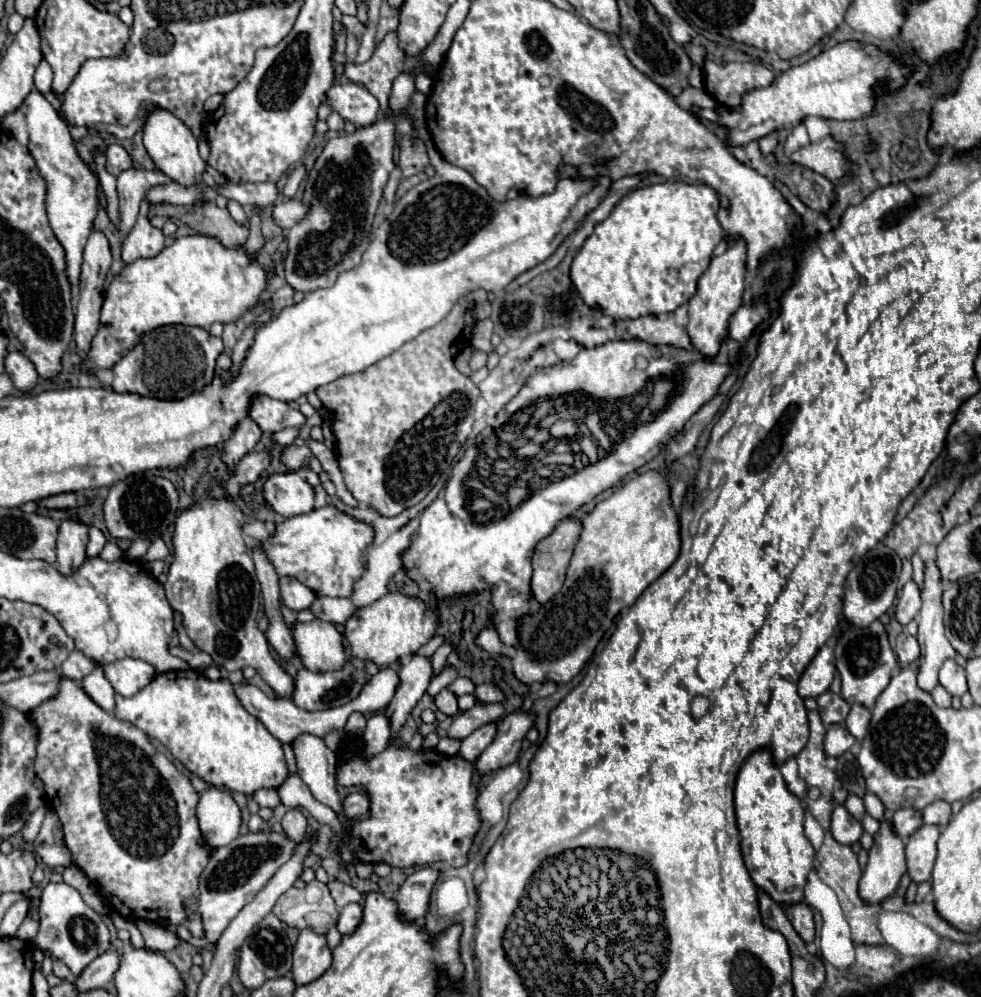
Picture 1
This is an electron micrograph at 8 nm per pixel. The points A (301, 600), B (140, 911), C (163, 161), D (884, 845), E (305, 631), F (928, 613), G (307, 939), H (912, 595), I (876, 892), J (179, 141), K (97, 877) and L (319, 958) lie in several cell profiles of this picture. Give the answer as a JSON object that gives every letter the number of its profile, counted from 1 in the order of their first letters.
{"A":1,"B":2,"C":3,"D":4,"E":5,"F":6,"G":7,"H":8,"I":4,"J":3,"K":2,"L":7}

